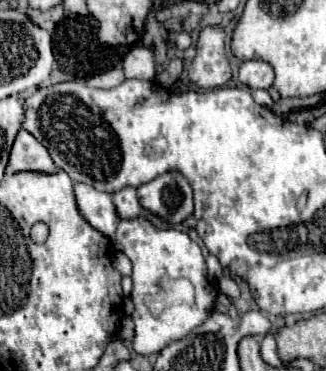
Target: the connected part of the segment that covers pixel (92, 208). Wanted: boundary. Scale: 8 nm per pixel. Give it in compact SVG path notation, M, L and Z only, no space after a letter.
M75 183L73 191L75 191L75 201L77 201L77 207L79 207L79 213L83 215L83 219L91 227L95 227L99 233L103 233L111 239L119 225L119 217L115 213L111 195L101 193L95 187L85 185L85 183Z

